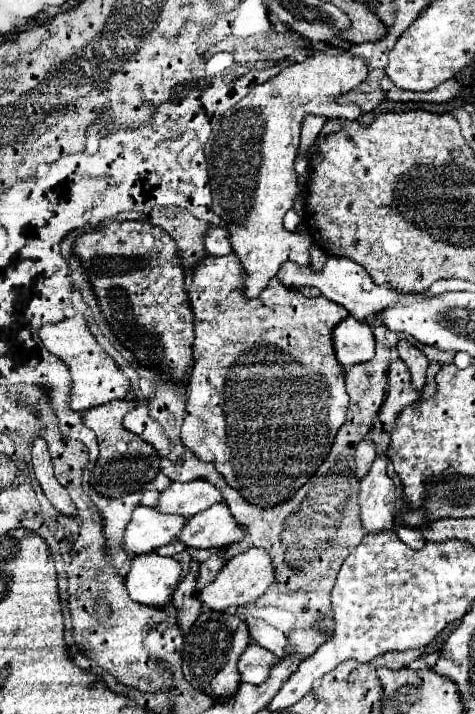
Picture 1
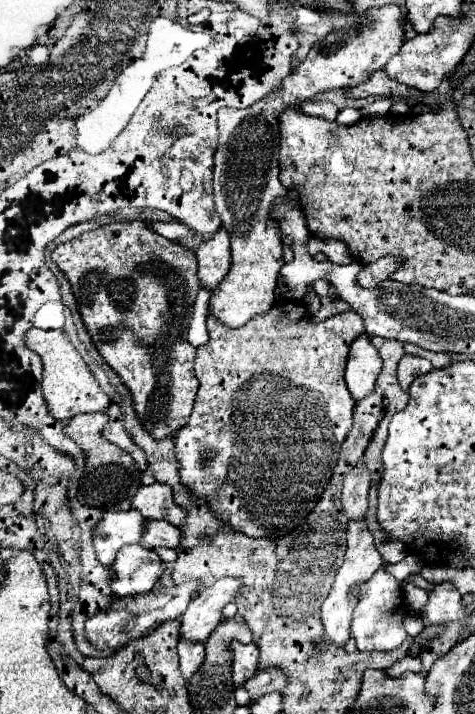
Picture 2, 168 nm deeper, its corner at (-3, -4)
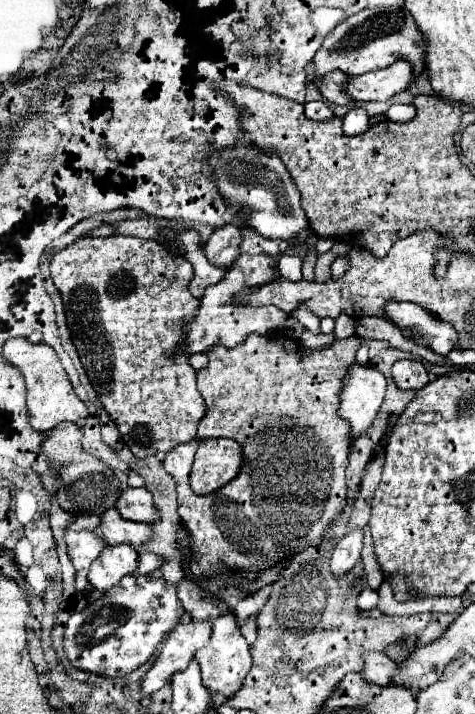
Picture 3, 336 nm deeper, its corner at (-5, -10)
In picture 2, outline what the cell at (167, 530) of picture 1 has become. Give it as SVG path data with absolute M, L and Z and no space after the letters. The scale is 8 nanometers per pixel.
M107 510L103 514L103 518L97 522L95 532L93 532L93 548L95 548L99 564L111 566L113 560L115 560L115 554L117 554L117 550L121 546L125 546L125 544L137 544L141 540L141 536L143 536L143 530L145 530L143 524L145 524L145 518L137 510L127 510L127 512Z

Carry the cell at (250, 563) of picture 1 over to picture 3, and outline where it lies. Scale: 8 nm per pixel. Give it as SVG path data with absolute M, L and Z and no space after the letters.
M191 620L187 624L177 624L171 630L169 638L165 638L155 664L143 678L143 694L153 694L171 678L171 674L185 670L195 652L209 642L211 632L213 622L209 620Z

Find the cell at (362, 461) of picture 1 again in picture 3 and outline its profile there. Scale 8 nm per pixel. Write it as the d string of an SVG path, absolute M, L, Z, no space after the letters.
M355 528L349 530L335 546L331 556L331 570L337 576L347 574L359 560L361 560L361 548L363 548L363 530Z

